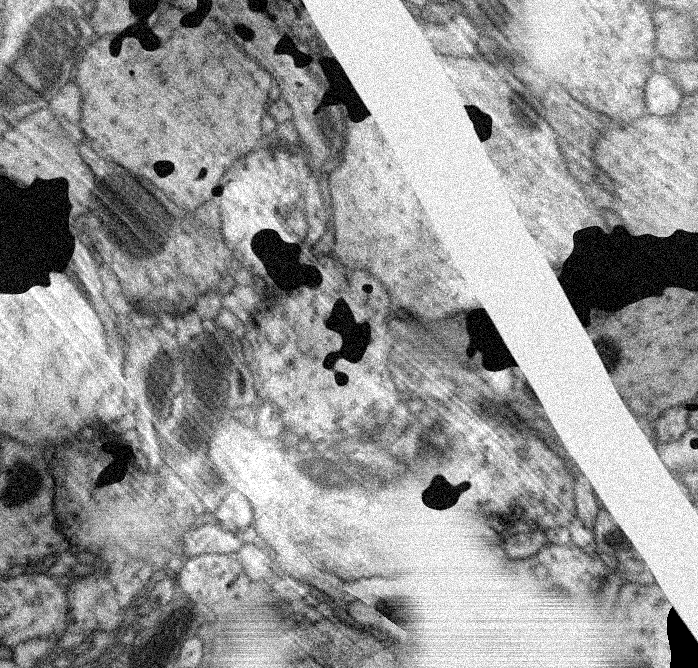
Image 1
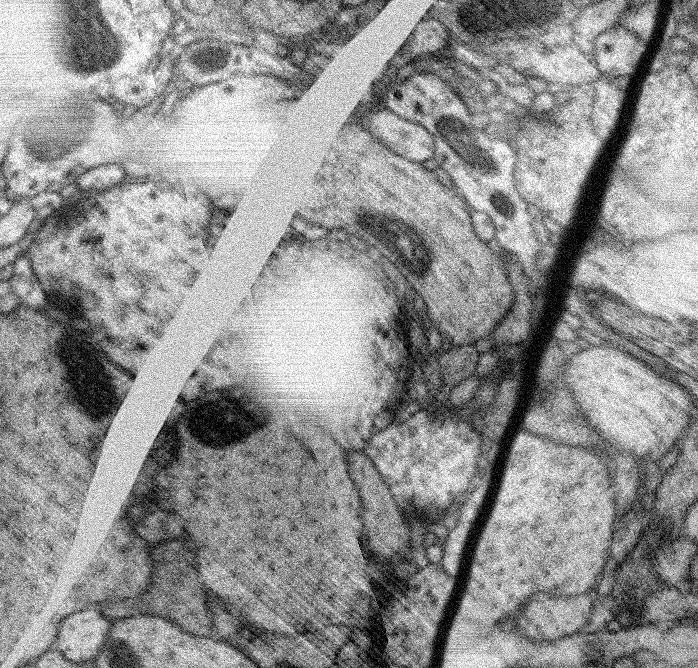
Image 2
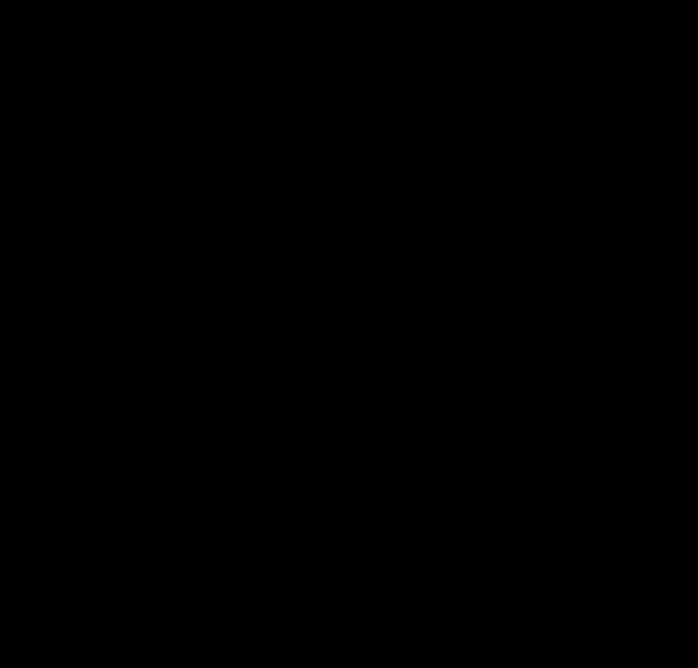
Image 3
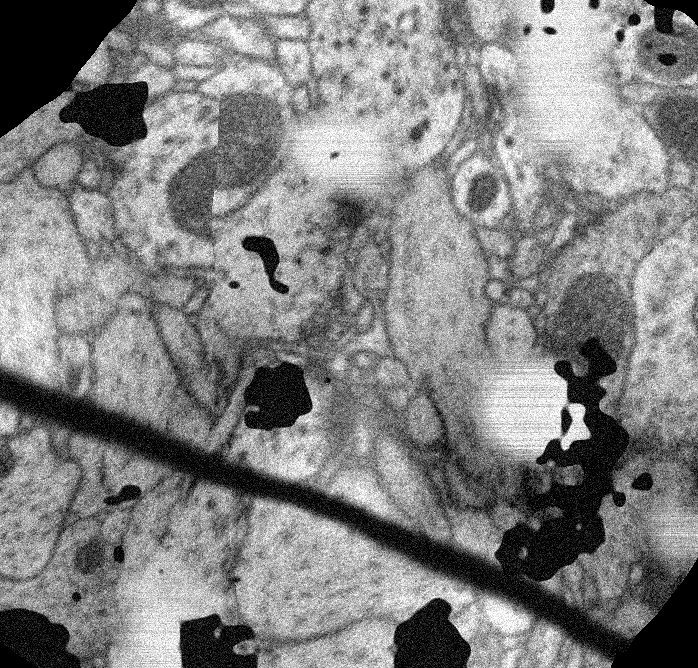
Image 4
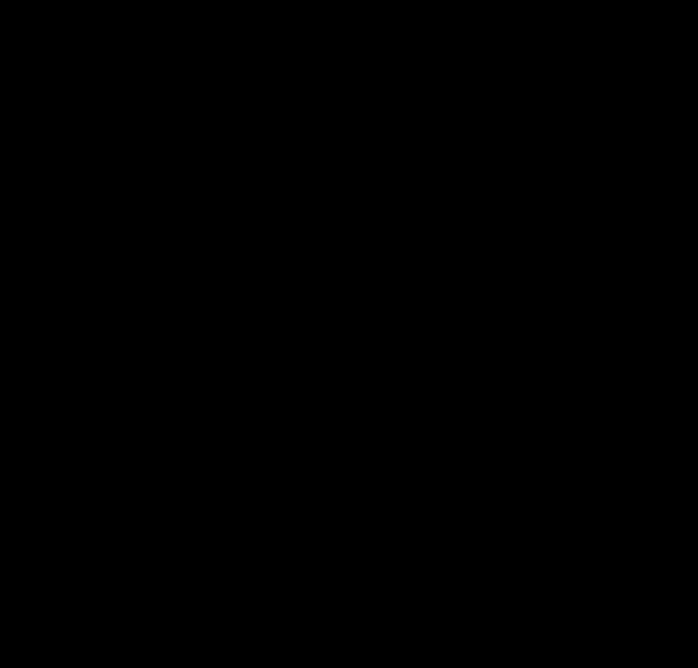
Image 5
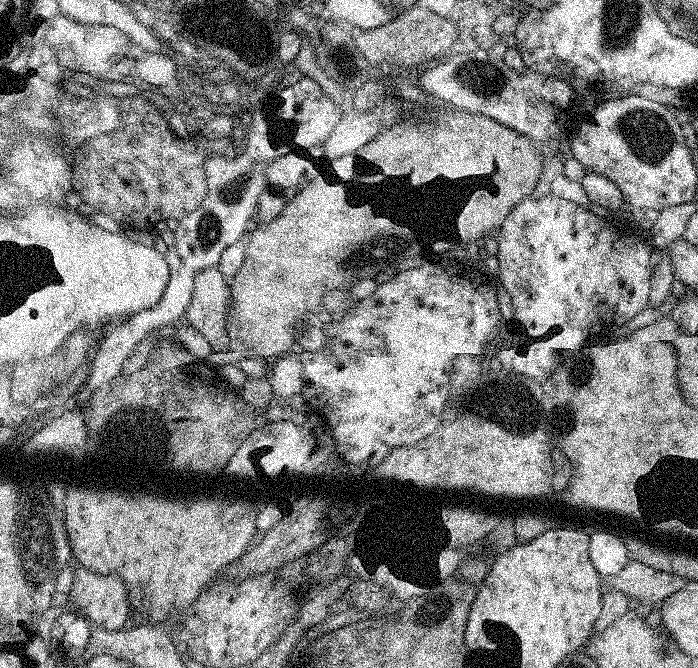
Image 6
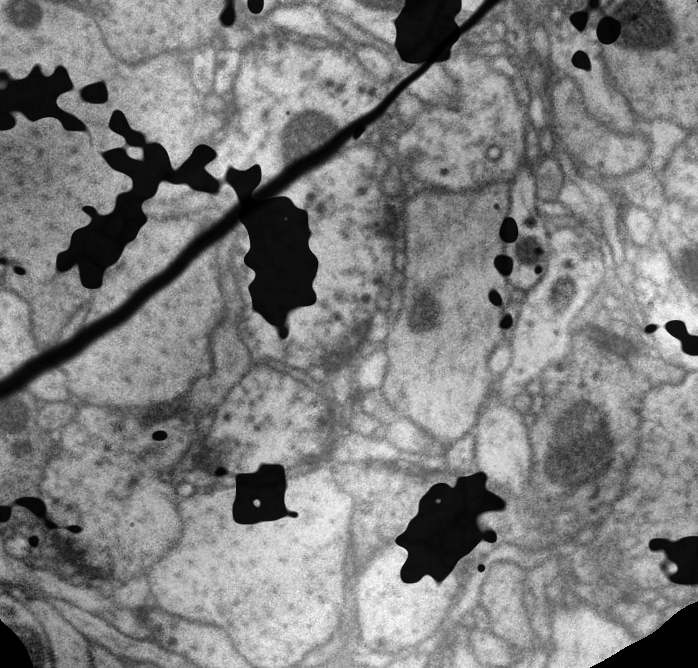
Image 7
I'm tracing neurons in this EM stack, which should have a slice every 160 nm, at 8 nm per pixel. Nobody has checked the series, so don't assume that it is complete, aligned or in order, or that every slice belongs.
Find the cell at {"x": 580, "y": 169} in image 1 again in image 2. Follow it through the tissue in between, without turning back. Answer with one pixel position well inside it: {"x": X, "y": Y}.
{"x": 178, "y": 597}

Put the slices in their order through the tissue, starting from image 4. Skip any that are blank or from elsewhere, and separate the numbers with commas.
4, 7, 2, 6, 1

